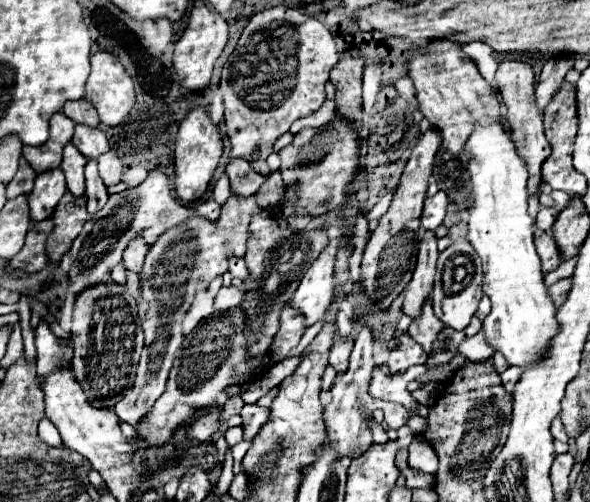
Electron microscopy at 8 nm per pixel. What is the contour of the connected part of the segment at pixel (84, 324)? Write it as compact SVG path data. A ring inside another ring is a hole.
M105 283L105 285L97 285L97 287L83 291L77 297L75 307L73 307L71 331L73 331L73 375L77 377L77 383L83 387L91 405L113 407L115 397L121 397L121 393L133 385L135 371L139 365L139 355L143 349L141 317L137 311L137 301L129 293L129 287Z

